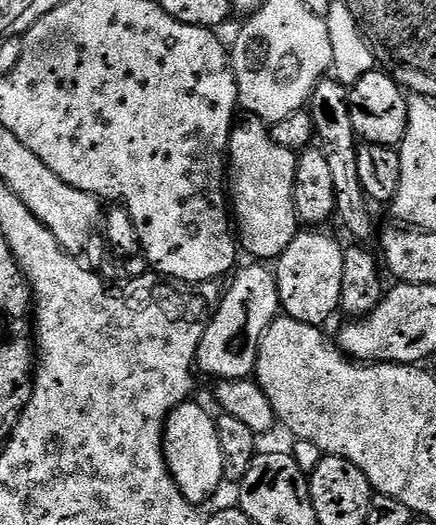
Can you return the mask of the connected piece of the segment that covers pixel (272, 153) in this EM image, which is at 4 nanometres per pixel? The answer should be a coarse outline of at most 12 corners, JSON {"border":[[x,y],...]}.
{"border":[[257,116],[232,125],[226,188],[238,244],[294,242],[297,153]]}

